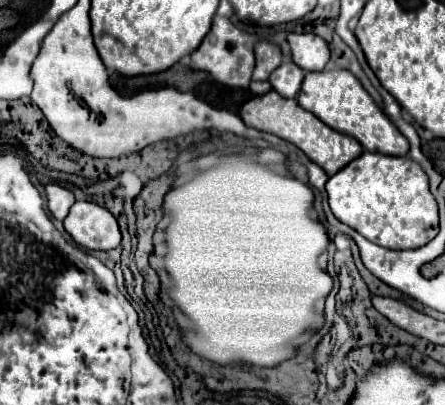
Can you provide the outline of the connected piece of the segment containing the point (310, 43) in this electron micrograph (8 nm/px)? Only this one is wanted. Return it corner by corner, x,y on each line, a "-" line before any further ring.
289,33
287,41
293,63
297,63
303,71
323,71
331,59
329,45
319,35

